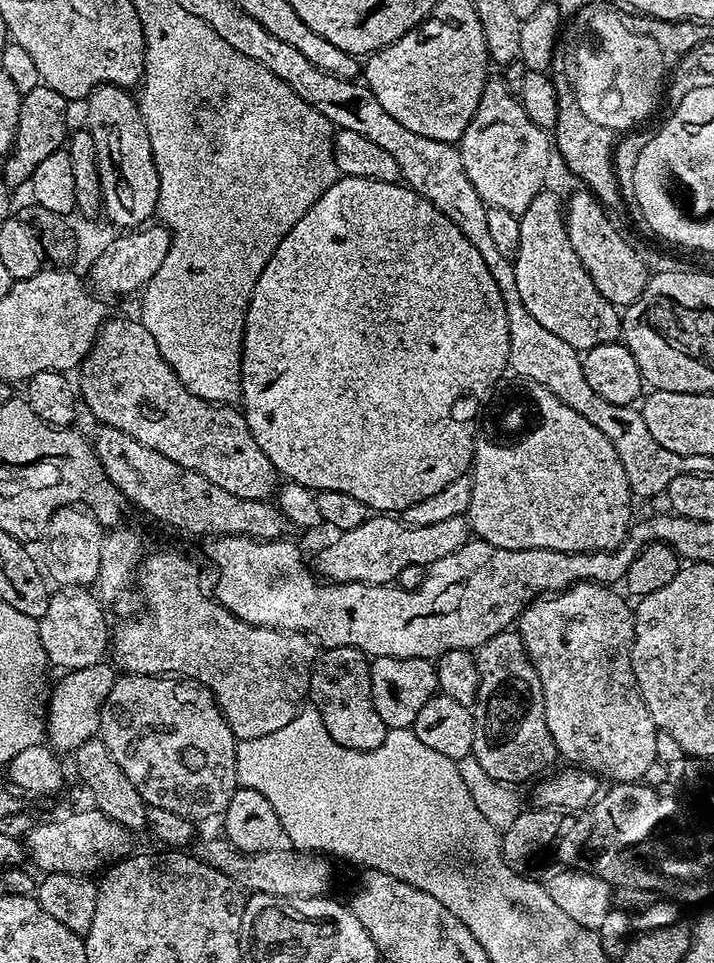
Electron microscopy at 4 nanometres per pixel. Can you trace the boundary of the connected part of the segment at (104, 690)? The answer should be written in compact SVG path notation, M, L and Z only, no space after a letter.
M100 661L90 667L71 669L63 675L62 682L51 689L46 705L46 736L55 751L74 752L82 742L93 739L99 733L100 708L116 679L113 665L109 664Z

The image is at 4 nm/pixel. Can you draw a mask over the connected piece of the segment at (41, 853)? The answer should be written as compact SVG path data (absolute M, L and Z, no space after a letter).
M89 806L85 812L76 812L73 816L66 817L65 820L48 820L45 824L37 823L26 835L26 856L29 861L32 859L44 874L57 872L58 874L88 876L96 874L92 872L98 871L100 867L103 869L105 866L111 866L117 860L122 860L129 855L133 851L132 840L134 840L133 833L127 828L123 828L118 822L102 814L99 808Z

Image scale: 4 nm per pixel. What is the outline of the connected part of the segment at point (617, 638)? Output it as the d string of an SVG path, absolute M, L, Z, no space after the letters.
M573 584L565 592L529 604L520 615L518 631L542 682L544 717L557 753L563 759L565 756L569 765L595 772L597 777L605 781L636 782L647 777L650 766L657 763L658 729L636 688L632 669L632 639L636 618L633 605L628 605L629 601L621 596L616 590L602 584Z

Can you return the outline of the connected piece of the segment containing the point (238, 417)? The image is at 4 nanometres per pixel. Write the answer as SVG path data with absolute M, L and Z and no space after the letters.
M105 319L78 375L79 399L103 427L138 438L142 446L150 446L150 450L166 454L170 462L210 478L214 486L222 486L234 498L268 500L277 491L276 467L254 442L243 411L195 396L162 358L154 334L139 319Z

